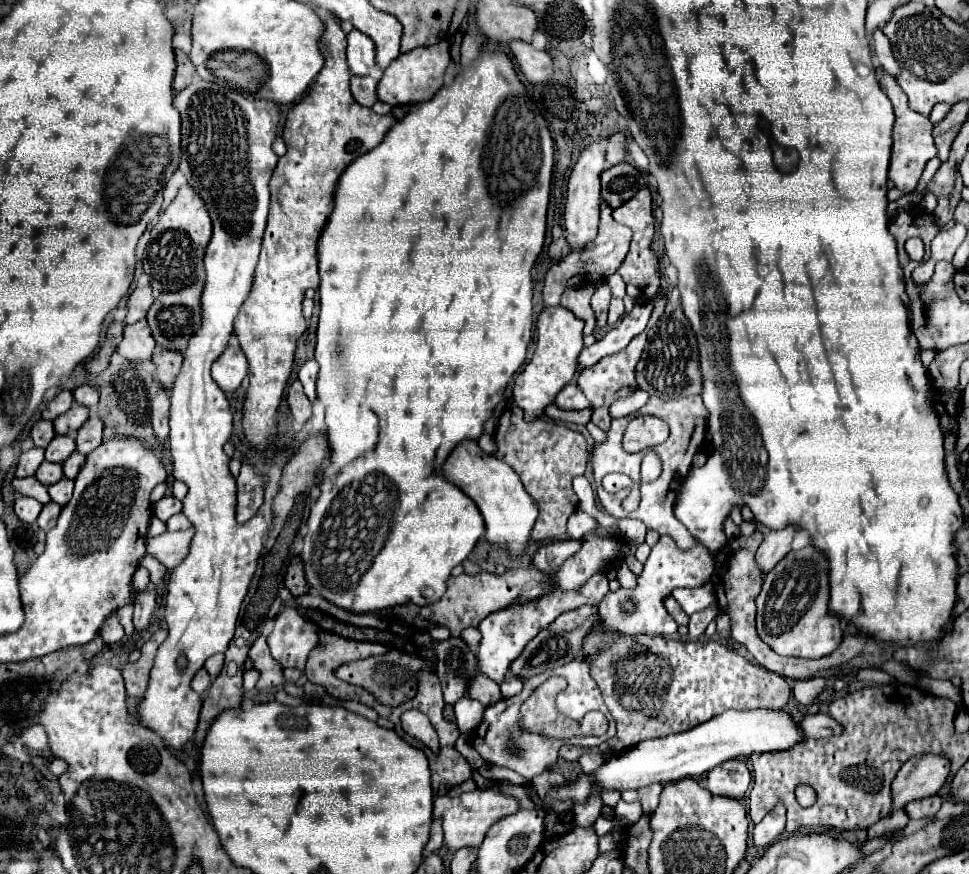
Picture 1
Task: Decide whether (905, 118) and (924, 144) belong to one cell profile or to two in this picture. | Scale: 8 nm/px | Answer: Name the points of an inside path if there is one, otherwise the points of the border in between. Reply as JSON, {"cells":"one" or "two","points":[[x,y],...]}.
{"cells":"one","points":[[918,131]]}

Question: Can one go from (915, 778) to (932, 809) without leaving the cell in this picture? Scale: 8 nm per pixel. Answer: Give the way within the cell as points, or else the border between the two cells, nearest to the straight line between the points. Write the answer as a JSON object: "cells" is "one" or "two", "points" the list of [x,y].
{"cells":"two","points":[[904,810],[906,805],[912,801],[919,801],[920,799],[933,797],[938,794]]}

